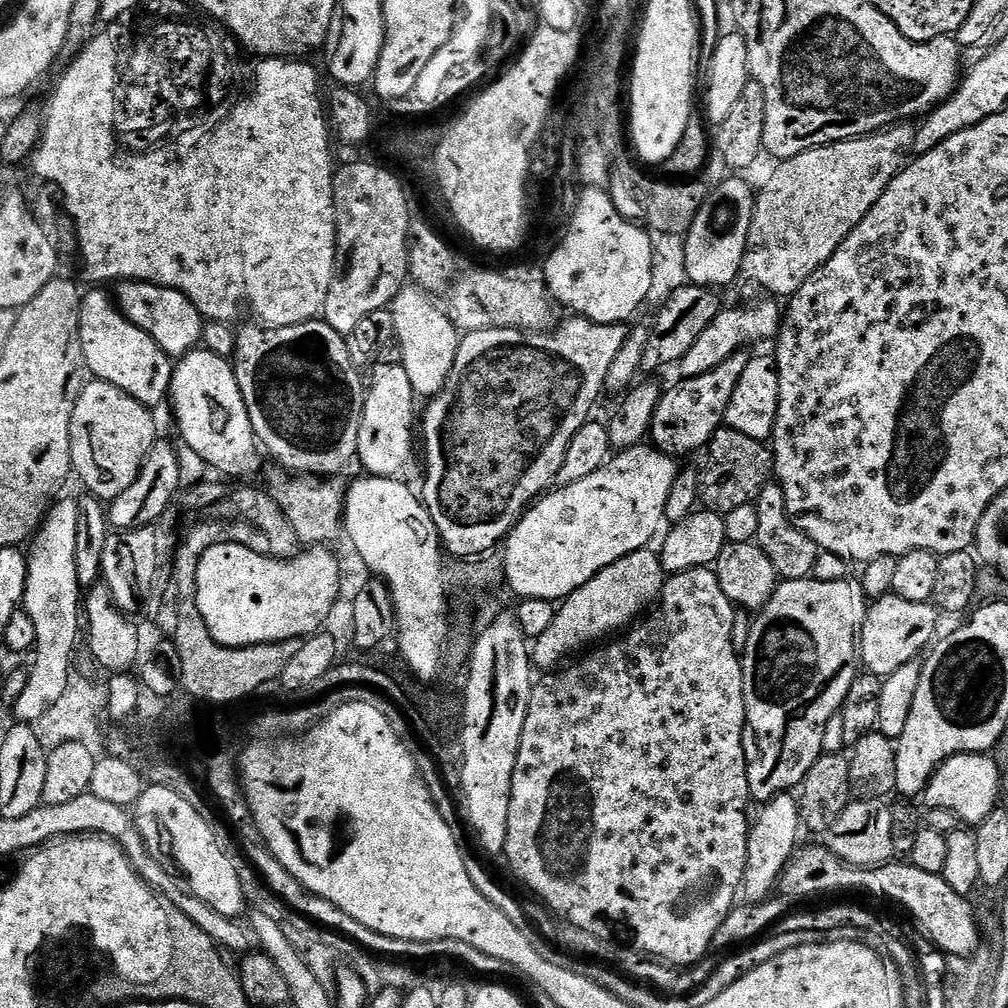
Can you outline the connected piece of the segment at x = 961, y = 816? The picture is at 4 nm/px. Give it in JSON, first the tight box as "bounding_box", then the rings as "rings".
{"bounding_box":[922,752,1001,826],"rings":[[[963,752],[961,756],[949,758],[937,768],[924,787],[922,800],[925,800],[925,805],[952,811],[964,826],[975,826],[990,818],[990,814],[1001,803],[1000,768],[992,758],[983,752]]]}

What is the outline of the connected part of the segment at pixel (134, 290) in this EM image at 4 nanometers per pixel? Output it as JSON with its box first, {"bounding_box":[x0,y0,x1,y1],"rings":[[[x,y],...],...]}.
{"bounding_box":[114,280,206,357],"rings":[[[121,280],[115,288],[114,299],[121,314],[134,322],[134,326],[146,330],[146,334],[150,334],[150,338],[154,338],[154,342],[158,342],[158,346],[168,356],[182,357],[203,341],[206,321],[194,302],[186,298],[186,294],[173,288],[161,288],[159,284],[145,280]]]}

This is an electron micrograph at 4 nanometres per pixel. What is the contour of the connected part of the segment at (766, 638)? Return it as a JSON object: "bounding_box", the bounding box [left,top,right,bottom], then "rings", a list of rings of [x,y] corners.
{"bounding_box":[742,578,869,802],"rings":[[[849,578],[838,582],[822,582],[821,580],[786,580],[776,585],[776,592],[772,598],[759,610],[756,621],[752,624],[752,629],[748,632],[748,641],[742,644],[742,667],[744,670],[744,705],[748,715],[746,724],[756,735],[756,744],[760,747],[760,761],[753,763],[748,770],[748,791],[753,801],[767,802],[775,796],[783,796],[799,789],[804,783],[806,774],[814,762],[818,762],[820,756],[825,755],[823,750],[823,734],[826,732],[827,723],[830,718],[840,715],[841,709],[846,702],[846,694],[850,694],[850,686],[854,686],[854,678],[858,675],[858,637],[860,627],[864,624],[864,619],[868,613],[869,597],[864,595],[859,579]]]}

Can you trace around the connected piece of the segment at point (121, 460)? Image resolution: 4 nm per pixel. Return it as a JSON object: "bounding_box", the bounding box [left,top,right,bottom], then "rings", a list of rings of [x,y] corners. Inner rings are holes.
{"bounding_box":[70,379,158,502],"rings":[[[89,379],[89,384],[79,389],[76,404],[72,407],[70,418],[70,454],[72,455],[73,473],[85,484],[87,491],[101,502],[111,502],[134,483],[134,478],[144,465],[146,454],[158,439],[156,420],[145,404],[140,404],[130,394],[110,386],[105,380]]]}

